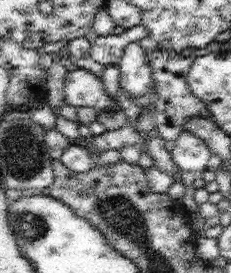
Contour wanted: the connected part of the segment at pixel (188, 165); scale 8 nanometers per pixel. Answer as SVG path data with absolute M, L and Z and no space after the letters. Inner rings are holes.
M183 130L173 149L173 158L180 169L199 176L206 169L211 155L213 152L209 150L206 142L188 130Z

